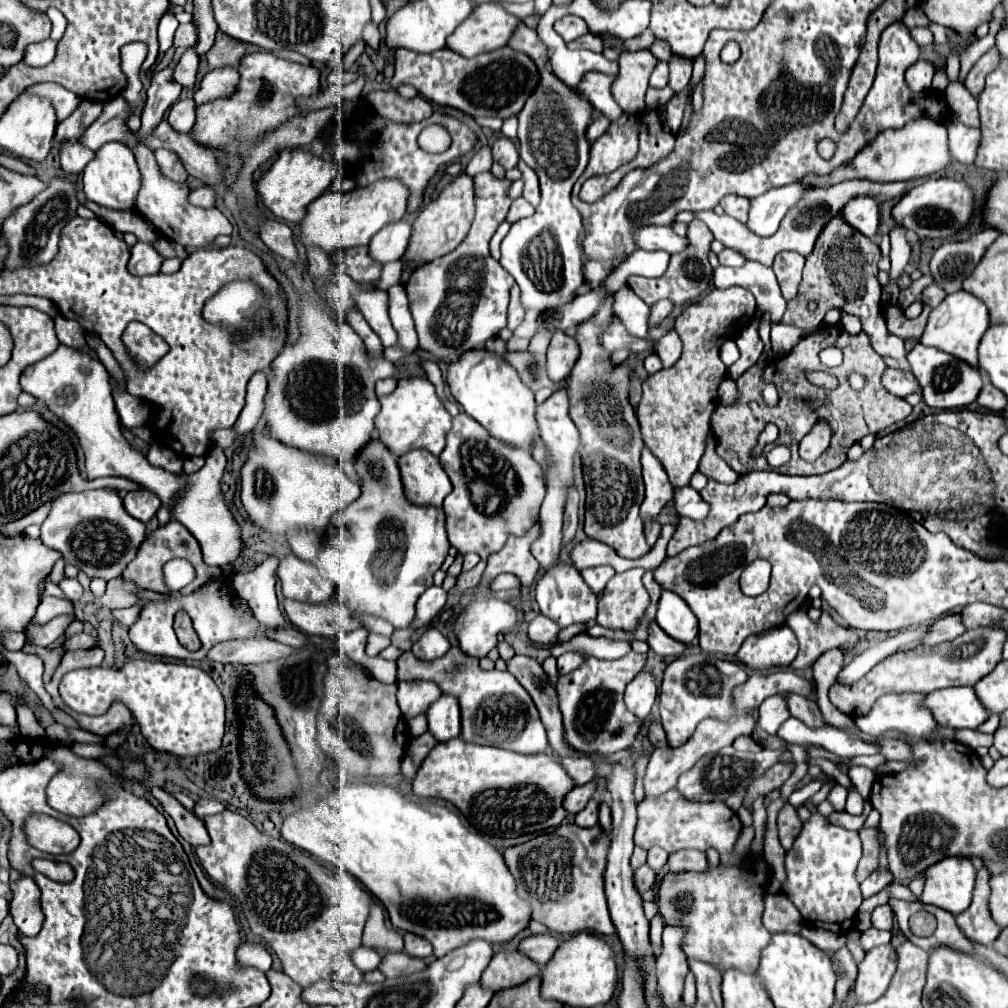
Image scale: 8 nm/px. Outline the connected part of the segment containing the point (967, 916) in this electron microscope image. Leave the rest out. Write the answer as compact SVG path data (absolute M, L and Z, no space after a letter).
M983 867L977 873L971 905L955 917L955 921L959 923L959 929L967 935L967 939L977 941L981 945L991 945L1001 933L1001 927L995 925L995 921L991 919L991 913L987 911L989 893L991 893L989 871Z

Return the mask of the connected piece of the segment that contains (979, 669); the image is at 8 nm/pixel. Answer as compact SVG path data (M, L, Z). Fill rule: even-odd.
M973 629L965 631L961 637L957 637L951 643L941 643L935 647L915 647L909 651L899 651L889 657L885 657L881 663L877 663L855 687L839 687L835 683L829 689L829 699L835 707L839 707L841 713L847 713L851 717L863 717L871 711L873 703L887 693L931 693L941 687L959 687L969 685L973 687L981 677L991 673L995 665L1001 661L1005 631L1001 629Z

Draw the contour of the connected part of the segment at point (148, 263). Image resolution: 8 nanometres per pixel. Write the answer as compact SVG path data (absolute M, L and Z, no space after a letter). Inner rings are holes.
M139 241L137 245L131 247L131 259L127 263L127 269L131 271L131 275L155 275L159 271L163 263L163 257L155 251L153 243L143 243Z

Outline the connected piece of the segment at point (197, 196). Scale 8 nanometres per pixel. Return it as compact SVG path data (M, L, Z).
M199 187L195 191L191 191L189 195L189 201L197 207L203 207L203 209L213 209L215 207L215 189L213 187Z

